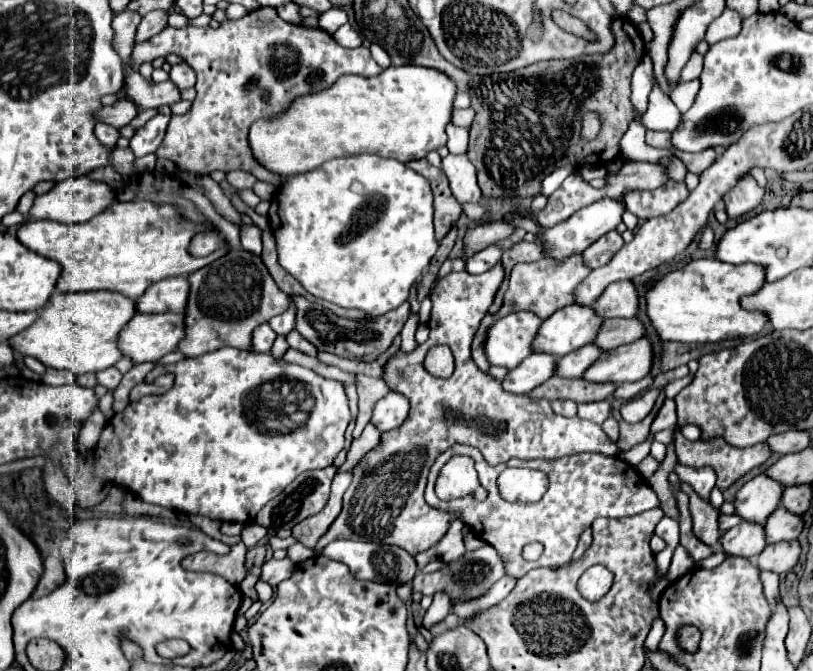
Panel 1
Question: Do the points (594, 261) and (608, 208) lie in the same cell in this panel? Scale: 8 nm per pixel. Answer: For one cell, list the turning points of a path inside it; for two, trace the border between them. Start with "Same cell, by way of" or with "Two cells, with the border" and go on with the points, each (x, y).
Two cells, with the border (582, 253), (600, 237), (607, 235), (610, 231), (617, 230)

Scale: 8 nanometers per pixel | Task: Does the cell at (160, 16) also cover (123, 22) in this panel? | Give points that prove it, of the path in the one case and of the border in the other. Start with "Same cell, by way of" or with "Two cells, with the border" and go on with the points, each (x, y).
Two cells, with the border (135, 43), (135, 32), (137, 26), (140, 24), (140, 21), (142, 20), (142, 16)

